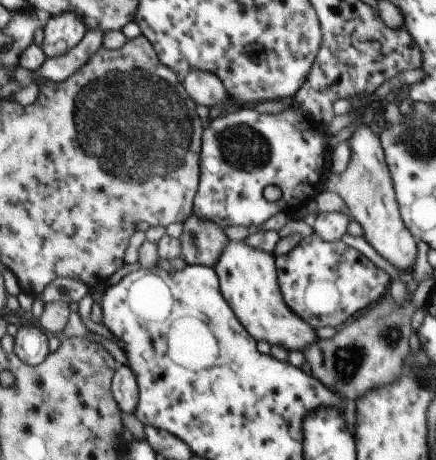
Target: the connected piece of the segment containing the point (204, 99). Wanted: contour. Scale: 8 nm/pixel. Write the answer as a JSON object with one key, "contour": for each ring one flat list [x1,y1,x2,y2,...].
{"contour":[[189,71,187,77,183,79,183,84,197,105,203,105,208,109,223,105,229,97,224,82,214,72]]}

